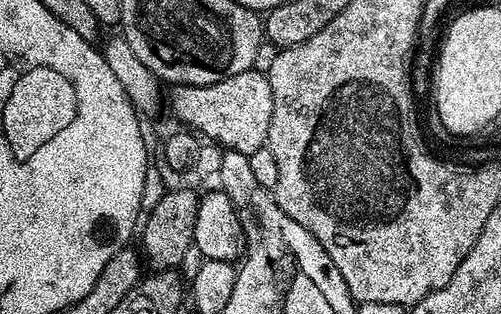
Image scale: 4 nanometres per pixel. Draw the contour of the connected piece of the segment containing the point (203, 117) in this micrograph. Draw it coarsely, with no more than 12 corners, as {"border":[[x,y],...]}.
{"border":[[250,70],[175,85],[184,128],[252,155],[267,145],[273,89]]}

